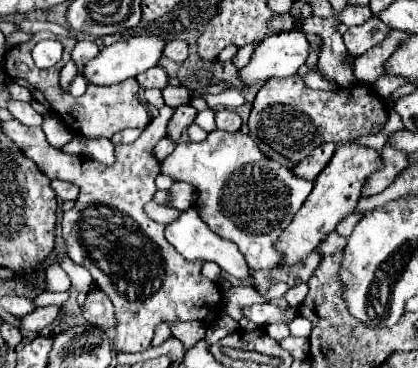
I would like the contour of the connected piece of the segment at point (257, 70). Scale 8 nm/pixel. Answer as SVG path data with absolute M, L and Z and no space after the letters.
M284 31L260 41L246 67L238 69L238 79L244 85L254 85L268 81L272 77L290 77L294 75L308 57L304 49L302 31Z

